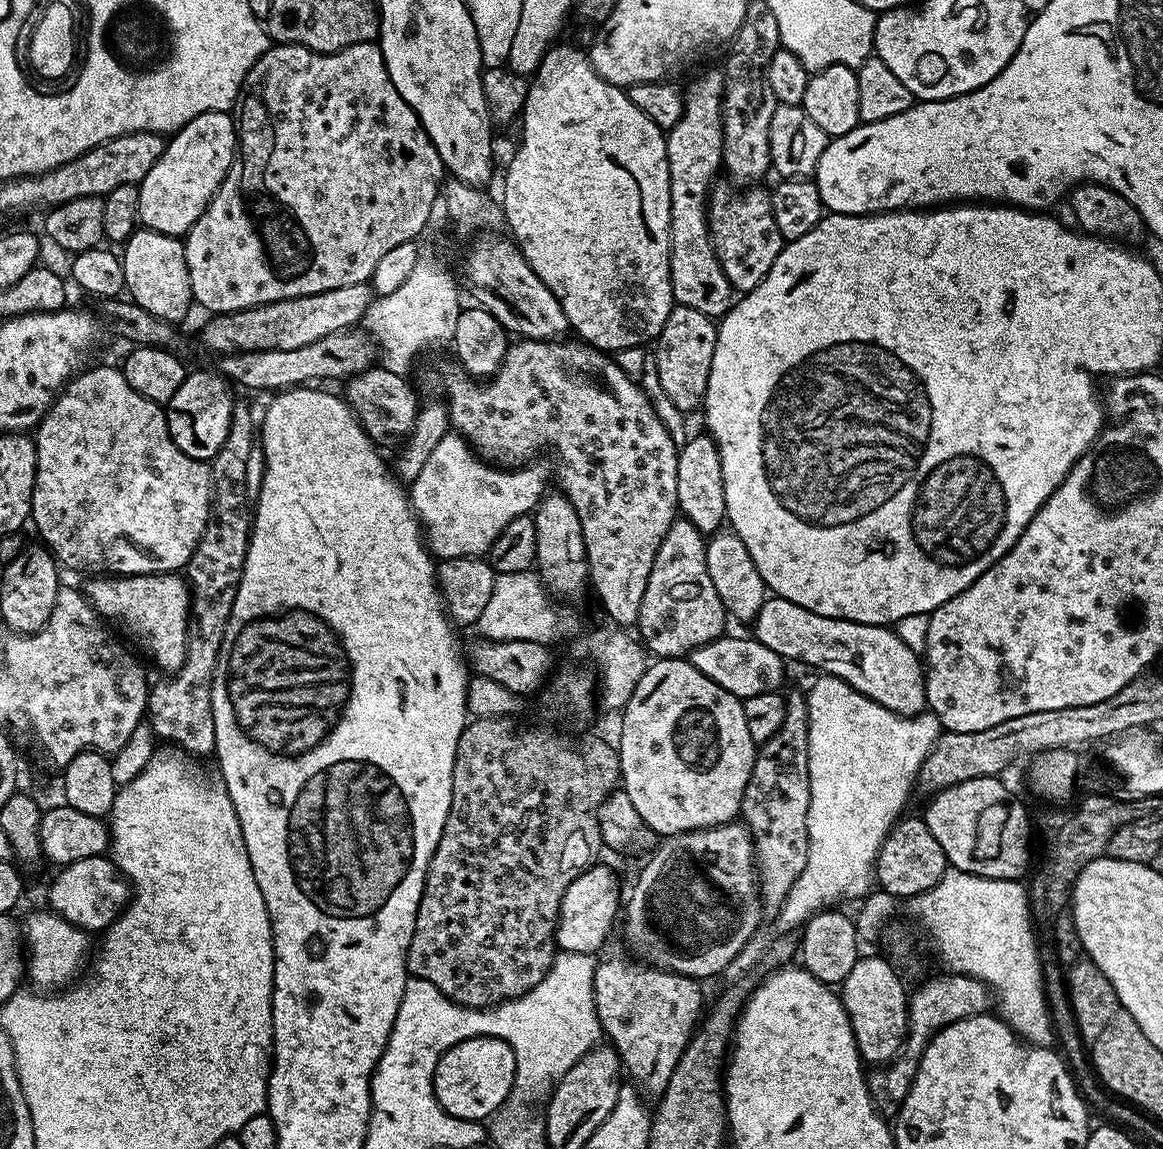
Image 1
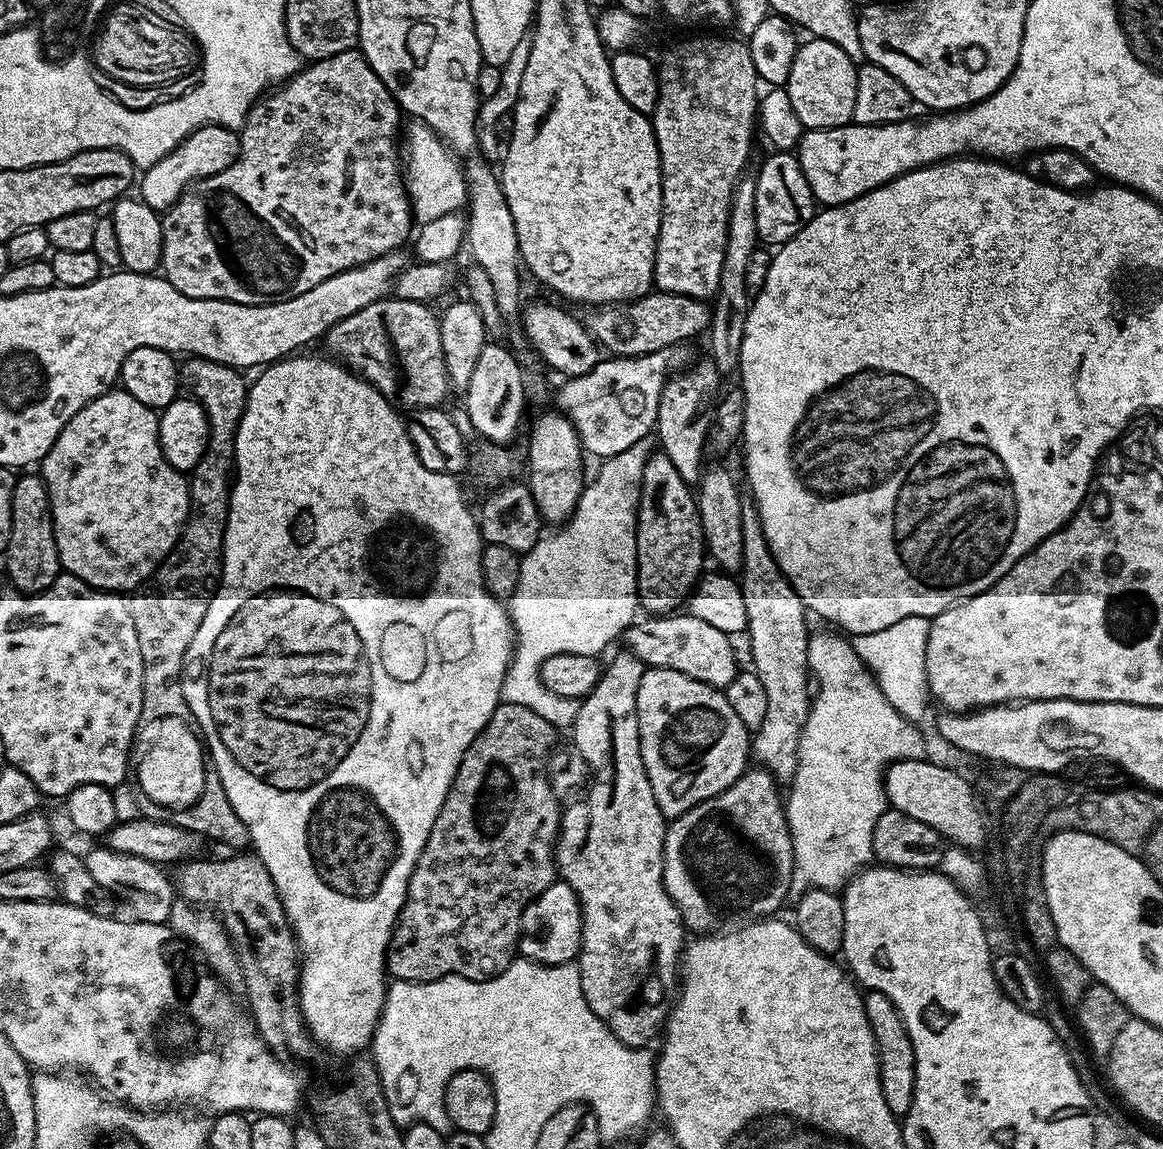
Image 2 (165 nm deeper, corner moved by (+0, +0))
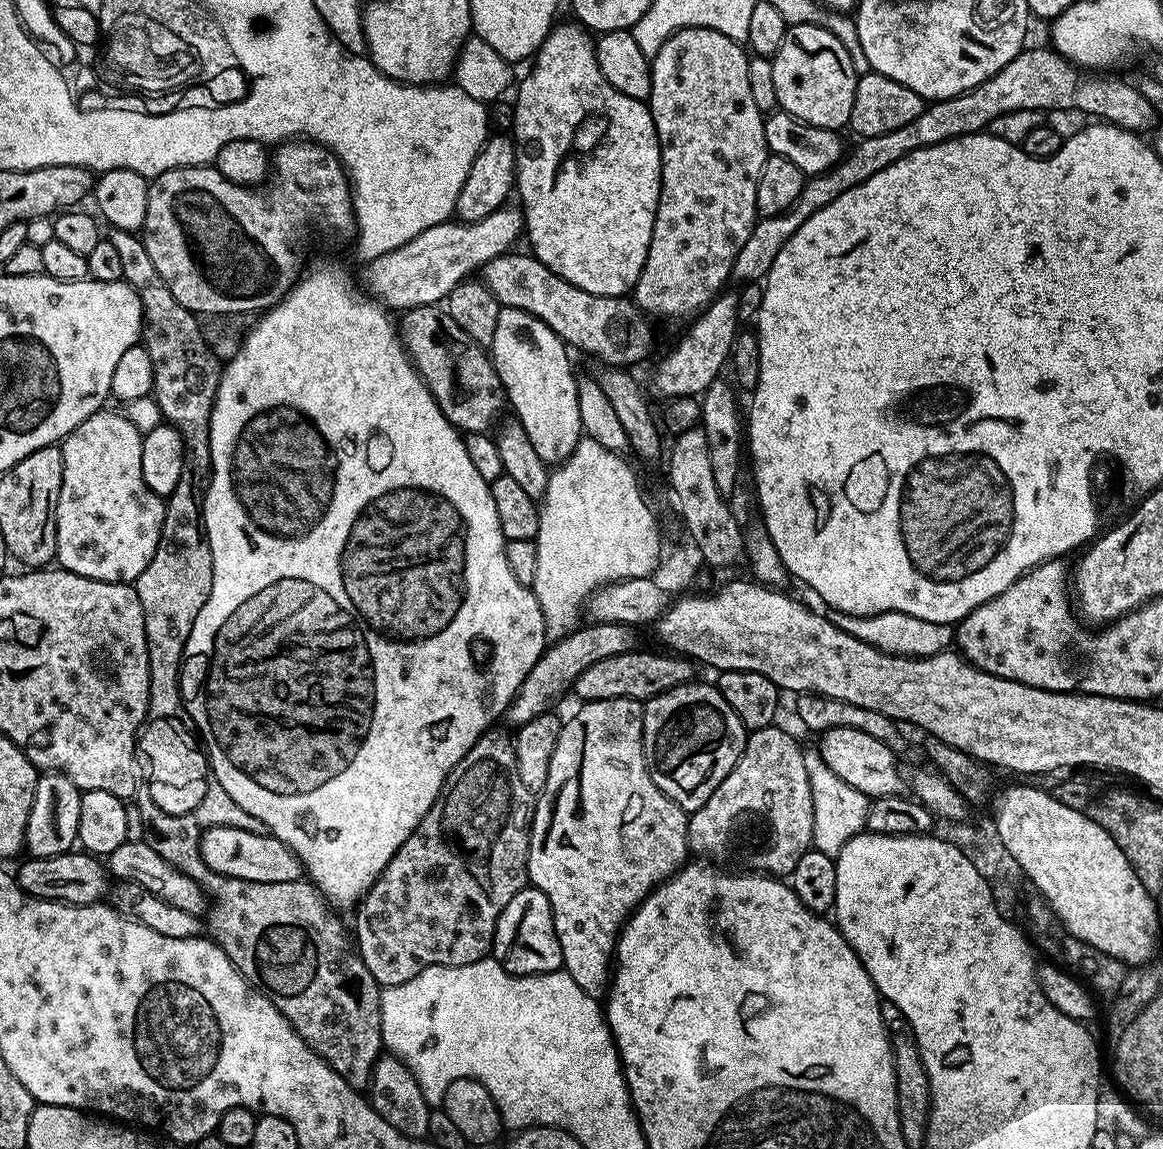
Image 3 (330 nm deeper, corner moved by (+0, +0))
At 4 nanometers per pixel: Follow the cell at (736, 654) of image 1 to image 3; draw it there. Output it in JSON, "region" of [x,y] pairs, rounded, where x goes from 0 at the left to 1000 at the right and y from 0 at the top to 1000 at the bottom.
{"region":[[[503,542],[488,551],[482,557],[477,558],[474,562],[469,563],[468,568],[463,573],[463,576],[456,583],[454,589],[449,594],[449,597],[444,601],[437,614],[435,627],[448,632],[467,620],[477,617],[478,609],[485,605],[489,605],[493,594],[500,587],[500,583],[511,580],[511,576],[518,576],[518,573],[528,573],[528,569],[544,567],[547,557],[544,544],[542,543],[514,543]]]}

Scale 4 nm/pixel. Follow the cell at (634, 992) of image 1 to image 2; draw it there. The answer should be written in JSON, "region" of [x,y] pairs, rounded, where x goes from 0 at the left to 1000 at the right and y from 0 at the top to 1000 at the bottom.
{"region":[[[533,566],[533,568],[527,573],[517,584],[516,593],[512,594],[512,600],[498,610],[499,617],[495,622],[495,629],[491,631],[491,647],[500,654],[500,660],[506,664],[507,678],[504,683],[503,691],[500,696],[493,695],[492,701],[484,704],[482,712],[482,727],[478,728],[476,741],[478,742],[478,755],[480,762],[484,768],[494,775],[494,778],[499,786],[500,799],[500,816],[499,817],[499,831],[497,842],[500,855],[500,865],[506,873],[507,878],[518,888],[520,893],[533,904],[536,909],[543,912],[553,912],[560,909],[561,904],[568,901],[572,894],[574,883],[578,879],[579,873],[583,866],[583,847],[586,842],[586,829],[590,824],[590,809],[588,800],[583,792],[583,789],[573,778],[573,771],[569,764],[569,754],[571,753],[571,721],[573,711],[562,695],[562,688],[559,688],[559,677],[555,677],[555,667],[552,663],[550,655],[550,636],[549,635],[549,621],[547,621],[547,605],[549,604],[549,594],[552,594],[552,587],[555,579],[548,571],[539,566]]]}

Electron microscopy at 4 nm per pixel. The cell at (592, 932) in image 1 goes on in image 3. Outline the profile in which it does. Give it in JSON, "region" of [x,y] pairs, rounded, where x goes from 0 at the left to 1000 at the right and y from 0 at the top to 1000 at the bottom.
{"region":[[[452,771],[435,785],[435,792],[432,792],[426,803],[421,832],[443,849],[462,849],[484,843],[483,823],[480,823],[473,782],[466,775]]]}

